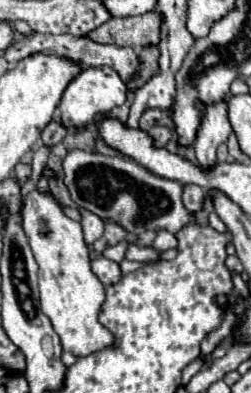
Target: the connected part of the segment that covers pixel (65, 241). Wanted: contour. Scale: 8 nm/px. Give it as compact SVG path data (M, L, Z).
M33 189L25 197L21 217L31 251L39 265L41 311L49 317L59 335L63 351L85 357L111 345L115 341L113 335L97 321L97 313L105 299L105 287L91 271L81 225L63 213L51 193L41 193L39 189Z

